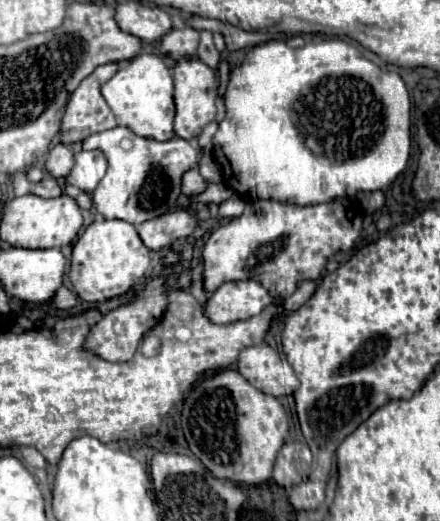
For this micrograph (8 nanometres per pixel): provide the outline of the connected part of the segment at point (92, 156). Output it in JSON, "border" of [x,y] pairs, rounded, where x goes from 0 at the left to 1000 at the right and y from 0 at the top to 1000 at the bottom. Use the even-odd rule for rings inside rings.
{"border":[[[182,290],[173,301],[177,321],[168,317],[164,328],[150,336],[150,351],[173,355],[195,370],[209,370],[218,363],[218,351],[236,340],[241,305],[232,290]]]}

